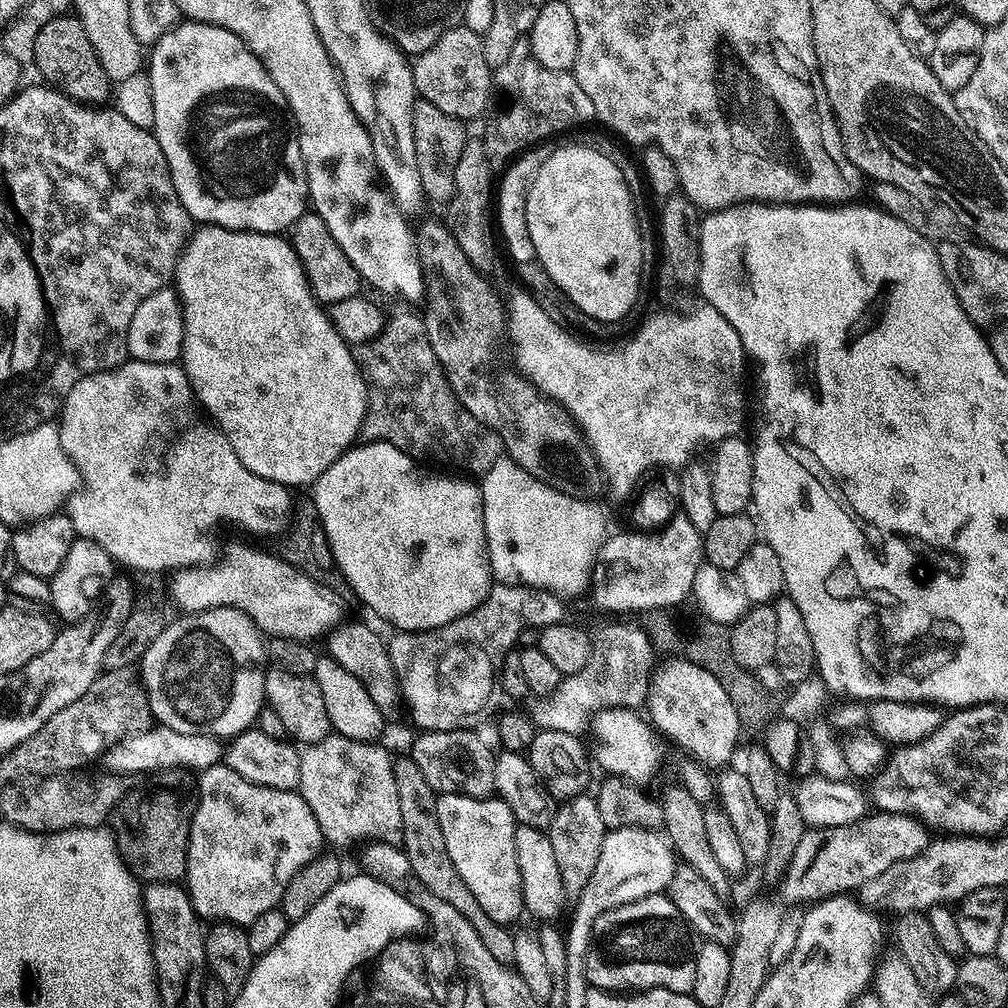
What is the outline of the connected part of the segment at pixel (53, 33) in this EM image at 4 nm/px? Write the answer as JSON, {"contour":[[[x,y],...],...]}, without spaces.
{"contour":[[[75,15],[58,16],[42,26],[34,41],[34,58],[43,79],[63,96],[83,106],[100,106],[107,96],[109,99],[106,70],[102,70],[102,62],[98,62],[98,54],[94,54],[94,46],[90,46],[90,38],[86,38],[86,30]]]}

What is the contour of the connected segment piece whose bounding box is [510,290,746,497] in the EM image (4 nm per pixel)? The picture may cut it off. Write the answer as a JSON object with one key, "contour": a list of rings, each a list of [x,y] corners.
{"contour":[[[521,291],[521,296],[516,296],[510,304],[510,332],[516,335],[516,340],[520,343],[520,360],[524,363],[522,367],[523,375],[527,376],[537,388],[546,396],[553,398],[557,403],[563,405],[568,412],[575,417],[576,423],[583,429],[584,435],[588,437],[588,442],[595,450],[599,458],[600,466],[603,468],[607,483],[617,492],[618,495],[627,497],[641,483],[642,477],[649,470],[680,470],[693,459],[692,456],[699,448],[715,446],[727,436],[737,435],[744,424],[744,360],[746,364],[746,353],[742,342],[738,338],[738,330],[718,314],[718,310],[702,306],[690,317],[673,316],[667,310],[661,310],[657,316],[652,316],[636,332],[633,340],[628,340],[624,344],[624,349],[608,348],[605,352],[599,352],[596,348],[591,348],[588,344],[583,344],[580,340],[575,340],[569,329],[553,313],[536,301],[531,292]]]}

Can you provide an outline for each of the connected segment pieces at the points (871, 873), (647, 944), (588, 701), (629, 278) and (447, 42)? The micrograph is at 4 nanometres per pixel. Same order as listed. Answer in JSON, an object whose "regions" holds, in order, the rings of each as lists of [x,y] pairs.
{"regions":[[[[879,810],[865,814],[860,820],[850,822],[846,826],[809,827],[799,839],[788,868],[779,877],[780,900],[784,904],[811,906],[819,901],[828,900],[832,896],[855,893],[855,888],[860,888],[863,884],[864,887],[871,885],[872,880],[878,878],[878,874],[886,874],[890,866],[898,862],[906,862],[908,858],[922,854],[930,843],[928,834],[930,834],[928,824],[915,816],[903,816],[900,812],[881,812]]],[[[667,895],[647,896],[641,900],[635,900],[629,904],[618,906],[614,910],[606,910],[594,922],[592,927],[592,937],[590,938],[590,946],[586,950],[586,978],[589,985],[594,988],[602,988],[613,994],[619,993],[621,990],[647,990],[650,988],[665,988],[666,990],[674,990],[675,992],[691,993],[694,986],[694,962],[696,961],[697,945],[694,941],[694,933],[688,927],[688,923],[684,920],[683,914],[678,910],[678,906],[674,906],[674,902],[669,900]]],[[[632,624],[606,625],[600,633],[595,633],[590,662],[586,662],[578,674],[563,677],[560,685],[547,698],[535,701],[536,705],[530,708],[532,721],[540,730],[562,730],[562,734],[583,737],[603,712],[620,708],[643,709],[652,690],[655,655],[653,642],[643,627],[636,625],[635,628]]],[[[584,144],[556,147],[530,186],[526,198],[526,223],[530,242],[534,242],[535,263],[550,274],[556,287],[584,316],[615,326],[635,306],[636,299],[641,299],[642,242],[634,201],[622,171],[600,152],[599,147],[587,148]]],[[[463,26],[446,30],[446,34],[442,34],[442,38],[438,38],[430,50],[415,57],[412,64],[417,97],[434,102],[438,110],[465,122],[471,122],[475,116],[483,114],[488,95],[494,92],[492,71],[482,54],[481,33]]]]}

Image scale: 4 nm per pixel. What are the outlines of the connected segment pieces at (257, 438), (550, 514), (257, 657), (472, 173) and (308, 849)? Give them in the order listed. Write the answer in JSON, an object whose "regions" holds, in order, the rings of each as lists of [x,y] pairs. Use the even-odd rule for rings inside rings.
{"regions":[[[[197,227],[188,240],[179,263],[176,264],[174,287],[184,309],[182,367],[192,384],[192,393],[195,394],[199,407],[211,417],[216,427],[230,442],[230,446],[234,446],[234,454],[238,454],[242,466],[246,466],[254,474],[292,490],[297,490],[296,488],[302,487],[303,484],[315,484],[316,479],[341,454],[353,447],[354,441],[360,436],[360,427],[364,424],[364,415],[368,409],[368,387],[363,382],[357,382],[361,375],[353,349],[341,338],[325,309],[312,295],[308,279],[291,243],[283,235],[271,232],[235,232],[229,228]],[[208,304],[220,312],[208,312]]],[[[507,458],[494,462],[494,466],[490,466],[490,470],[484,473],[479,485],[493,581],[524,584],[527,588],[545,588],[548,592],[563,594],[565,597],[589,587],[600,547],[610,532],[599,503],[570,498],[538,482],[538,478],[526,474],[522,466]]],[[[211,608],[181,617],[181,620],[176,620],[173,624],[172,621],[165,623],[162,634],[158,634],[158,639],[152,643],[150,650],[146,650],[138,665],[138,676],[153,721],[159,727],[178,730],[178,734],[231,738],[248,731],[255,725],[257,714],[266,704],[266,644],[260,629],[246,613],[237,608]]],[[[469,139],[462,150],[462,158],[458,158],[458,166],[454,166],[454,194],[446,202],[448,213],[442,216],[442,220],[448,225],[458,249],[481,274],[489,274],[496,268],[498,240],[494,235],[494,220],[489,212],[493,200],[494,174],[486,162],[483,143],[479,139]]],[[[223,762],[209,768],[203,768],[199,772],[197,780],[200,781],[196,784],[196,792],[194,788],[194,807],[192,821],[190,822],[190,834],[188,835],[188,865],[184,871],[188,897],[201,921],[247,926],[254,922],[254,918],[262,918],[262,914],[266,914],[270,909],[277,907],[286,886],[290,886],[290,878],[294,878],[294,874],[298,874],[298,870],[302,870],[316,856],[325,851],[326,841],[324,835],[318,826],[318,818],[314,818],[314,810],[310,810],[310,806],[302,799],[299,791],[291,788],[278,790],[270,786],[255,784],[238,774],[234,774],[234,770],[230,770],[230,766],[226,766]]]]}

